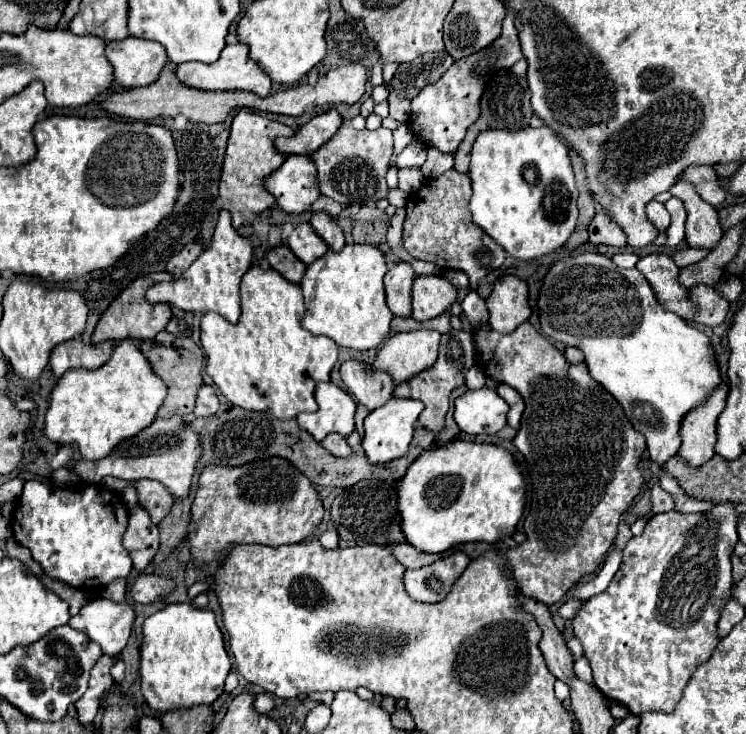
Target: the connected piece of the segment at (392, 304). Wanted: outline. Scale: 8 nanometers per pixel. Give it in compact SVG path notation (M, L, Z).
M397 263L385 275L385 293L387 293L387 307L397 317L409 317L409 303L411 303L411 285L415 273L407 263Z

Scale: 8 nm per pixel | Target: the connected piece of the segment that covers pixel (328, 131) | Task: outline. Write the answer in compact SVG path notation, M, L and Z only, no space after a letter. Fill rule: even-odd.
M335 109L315 115L309 123L305 123L293 137L277 137L275 149L283 155L311 155L317 151L327 139L335 135L341 127L343 119Z

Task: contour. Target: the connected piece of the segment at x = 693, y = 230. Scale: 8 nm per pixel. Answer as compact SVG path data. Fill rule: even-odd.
M677 181L669 193L679 197L687 209L687 225L685 225L685 241L695 249L715 249L719 239L723 237L723 229L717 219L717 209L705 203L687 181Z

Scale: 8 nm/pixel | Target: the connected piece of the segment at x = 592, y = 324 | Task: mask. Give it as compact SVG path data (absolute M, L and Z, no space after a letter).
M579 253L555 261L549 267L547 275L543 277L543 285L537 297L537 307L539 307L541 331L547 337L551 337L555 343L581 349L591 377L599 381L617 399L631 425L645 435L651 461L661 465L661 487L673 495L675 509L683 513L709 511L713 507L711 503L701 503L691 499L677 485L677 481L663 471L663 463L669 457L673 457L681 445L679 423L683 415L687 415L693 407L697 407L721 383L719 371L715 367L715 359L711 361L713 347L707 335L687 325L687 321L683 321L679 315L665 311L657 303L649 283L643 279L643 275L637 269L621 269L609 257L599 253Z

